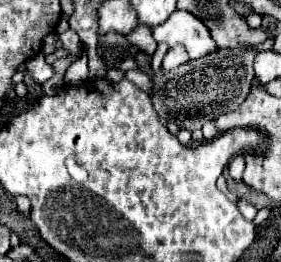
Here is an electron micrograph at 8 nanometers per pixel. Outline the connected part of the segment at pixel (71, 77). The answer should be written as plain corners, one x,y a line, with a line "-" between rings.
85,46
83,55
67,69
64,82
69,87
77,87
88,79
88,75
87,47

